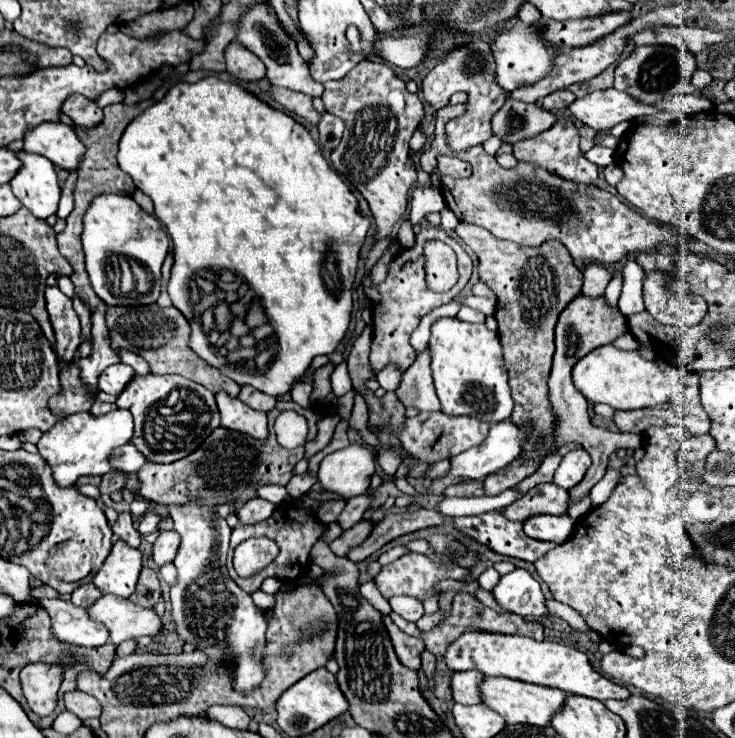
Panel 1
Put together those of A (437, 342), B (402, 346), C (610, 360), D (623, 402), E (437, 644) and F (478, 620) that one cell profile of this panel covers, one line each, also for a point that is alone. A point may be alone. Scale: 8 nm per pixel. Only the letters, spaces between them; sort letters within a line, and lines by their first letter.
A
B
C D
E F

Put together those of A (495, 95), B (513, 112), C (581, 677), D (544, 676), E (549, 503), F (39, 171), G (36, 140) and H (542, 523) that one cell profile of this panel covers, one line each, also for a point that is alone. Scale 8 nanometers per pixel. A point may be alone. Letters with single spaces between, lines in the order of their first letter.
A
B
C D
E
F
G
H

